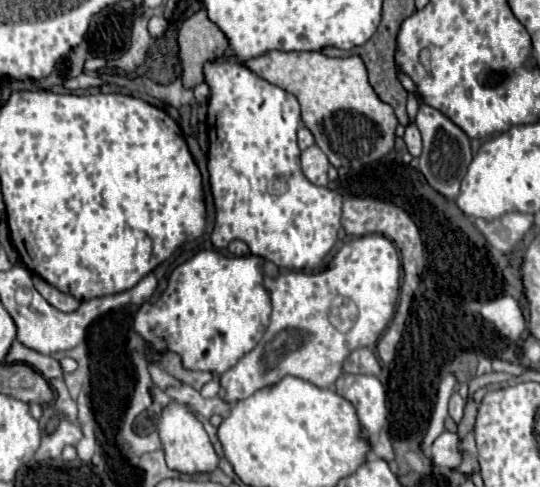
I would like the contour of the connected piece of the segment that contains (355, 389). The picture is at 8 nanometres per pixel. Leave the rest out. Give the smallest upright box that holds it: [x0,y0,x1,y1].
[336,374,386,438]

